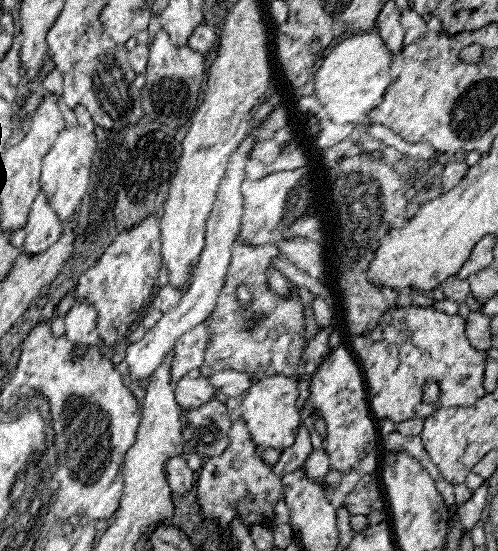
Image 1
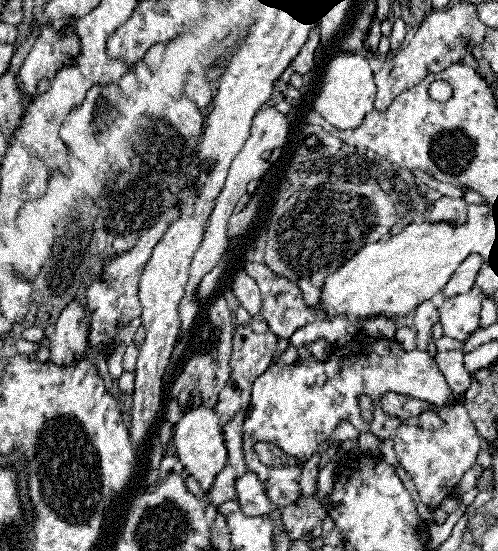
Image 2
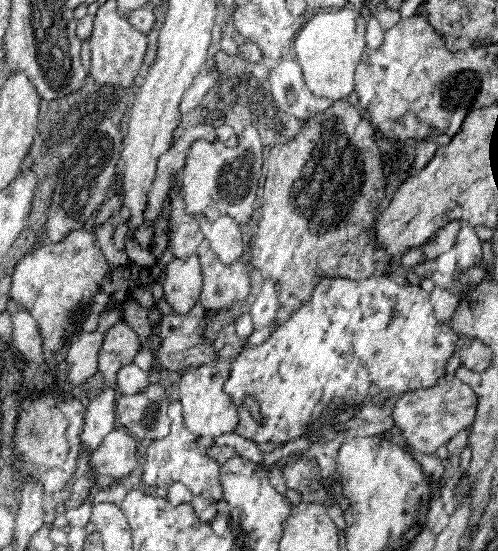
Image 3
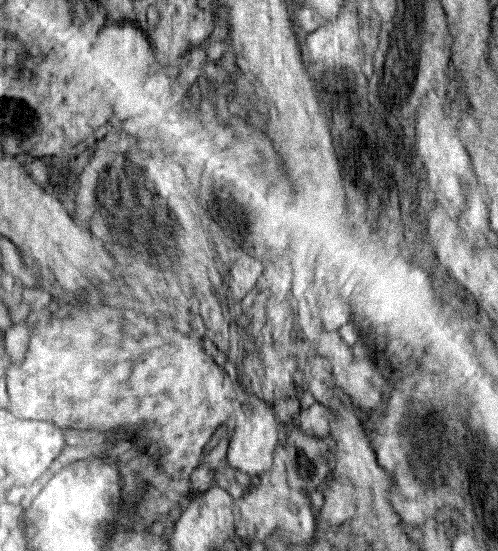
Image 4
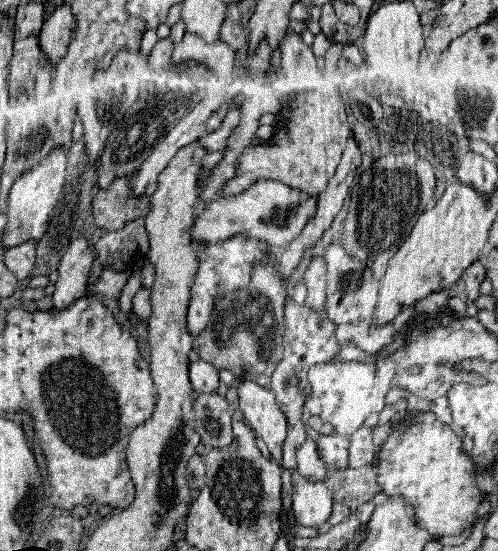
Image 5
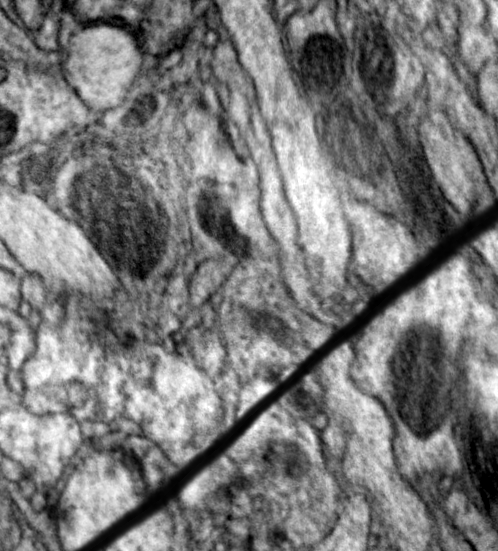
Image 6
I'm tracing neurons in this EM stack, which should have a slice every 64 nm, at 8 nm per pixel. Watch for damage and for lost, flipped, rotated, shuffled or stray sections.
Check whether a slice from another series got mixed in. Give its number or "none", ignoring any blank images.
none

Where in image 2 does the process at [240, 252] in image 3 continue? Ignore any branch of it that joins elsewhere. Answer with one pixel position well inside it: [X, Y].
[248, 293]

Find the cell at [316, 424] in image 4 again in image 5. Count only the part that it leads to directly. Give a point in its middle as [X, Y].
[204, 378]

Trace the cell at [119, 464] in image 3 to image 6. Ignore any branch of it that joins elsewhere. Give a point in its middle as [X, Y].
[333, 438]

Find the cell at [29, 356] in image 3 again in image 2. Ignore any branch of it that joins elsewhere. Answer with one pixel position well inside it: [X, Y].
[69, 342]

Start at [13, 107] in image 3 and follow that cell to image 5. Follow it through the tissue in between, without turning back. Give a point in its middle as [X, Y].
[32, 198]

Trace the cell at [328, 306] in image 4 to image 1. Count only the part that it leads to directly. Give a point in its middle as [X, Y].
[165, 300]

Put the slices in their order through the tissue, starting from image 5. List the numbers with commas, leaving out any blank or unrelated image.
5, 2, 6, 1, 4, 3

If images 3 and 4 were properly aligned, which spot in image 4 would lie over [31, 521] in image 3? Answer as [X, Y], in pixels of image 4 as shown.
[435, 546]

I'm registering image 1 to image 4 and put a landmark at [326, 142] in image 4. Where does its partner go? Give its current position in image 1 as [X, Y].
[186, 146]

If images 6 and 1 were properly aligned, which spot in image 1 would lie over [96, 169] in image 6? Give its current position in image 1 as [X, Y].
[356, 180]

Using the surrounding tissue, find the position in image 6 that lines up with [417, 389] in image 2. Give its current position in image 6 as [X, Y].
[52, 374]

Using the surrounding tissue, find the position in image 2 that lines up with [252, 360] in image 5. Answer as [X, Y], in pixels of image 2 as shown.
[202, 387]

